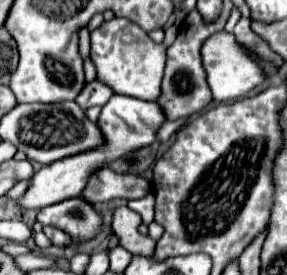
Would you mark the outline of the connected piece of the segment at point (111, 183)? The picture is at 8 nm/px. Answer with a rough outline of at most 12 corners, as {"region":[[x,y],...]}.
{"region":[[109,166],[89,176],[83,198],[91,204],[113,198],[143,198],[149,182]]}

